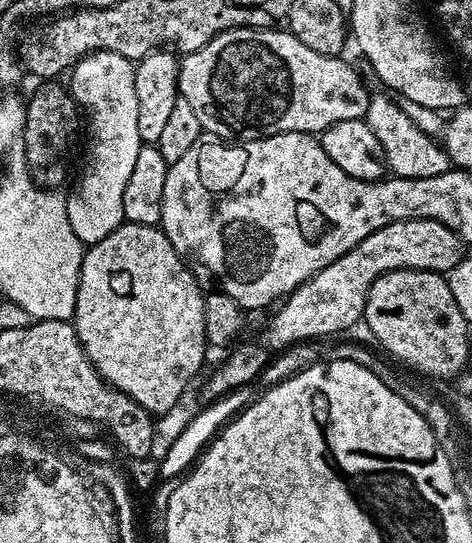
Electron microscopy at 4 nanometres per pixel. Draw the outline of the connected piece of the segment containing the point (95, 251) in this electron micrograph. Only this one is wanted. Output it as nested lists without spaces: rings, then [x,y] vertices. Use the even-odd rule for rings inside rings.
[[[130,223],[119,225],[109,235],[105,235],[105,239],[101,239],[101,243],[86,246],[83,254],[77,299],[75,300],[75,316],[73,318],[77,339],[85,351],[85,355],[95,364],[95,370],[99,373],[99,376],[112,389],[131,397],[141,408],[147,409],[147,412],[152,415],[167,412],[167,414],[170,414],[180,404],[179,396],[186,391],[191,377],[198,375],[199,368],[203,365],[203,356],[209,352],[207,332],[205,331],[205,293],[204,290],[199,290],[199,281],[191,274],[190,268],[192,269],[192,266],[179,256],[179,253],[173,247],[173,243],[169,243],[169,239],[163,234],[162,228],[153,225],[132,225]]]

